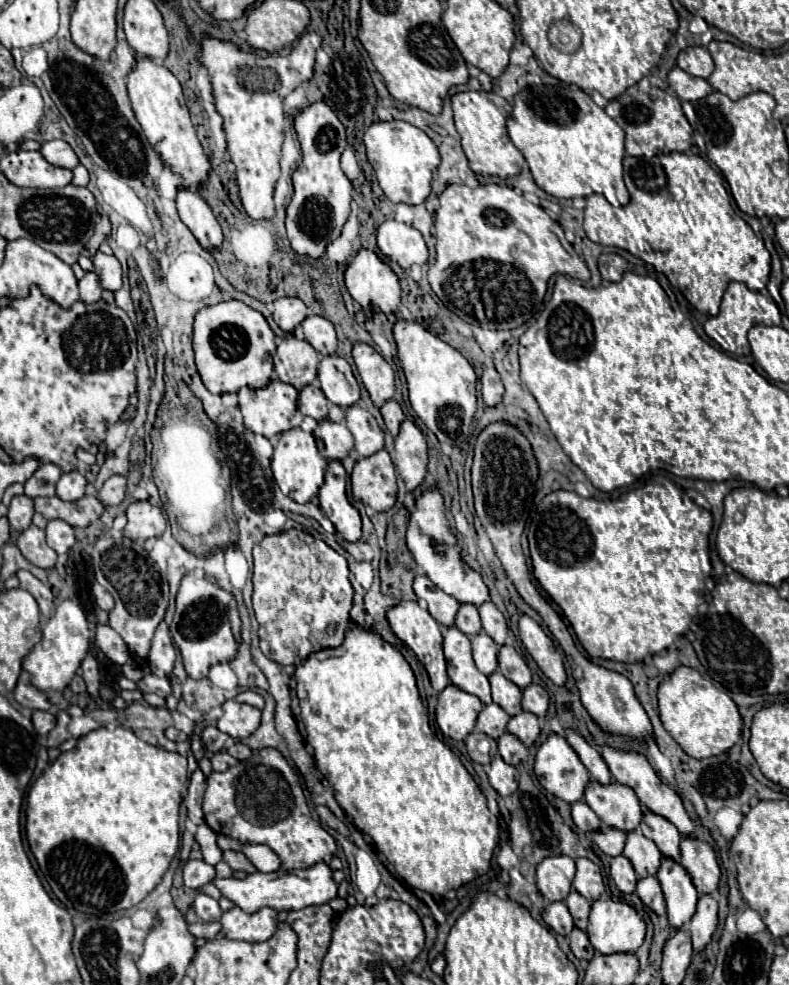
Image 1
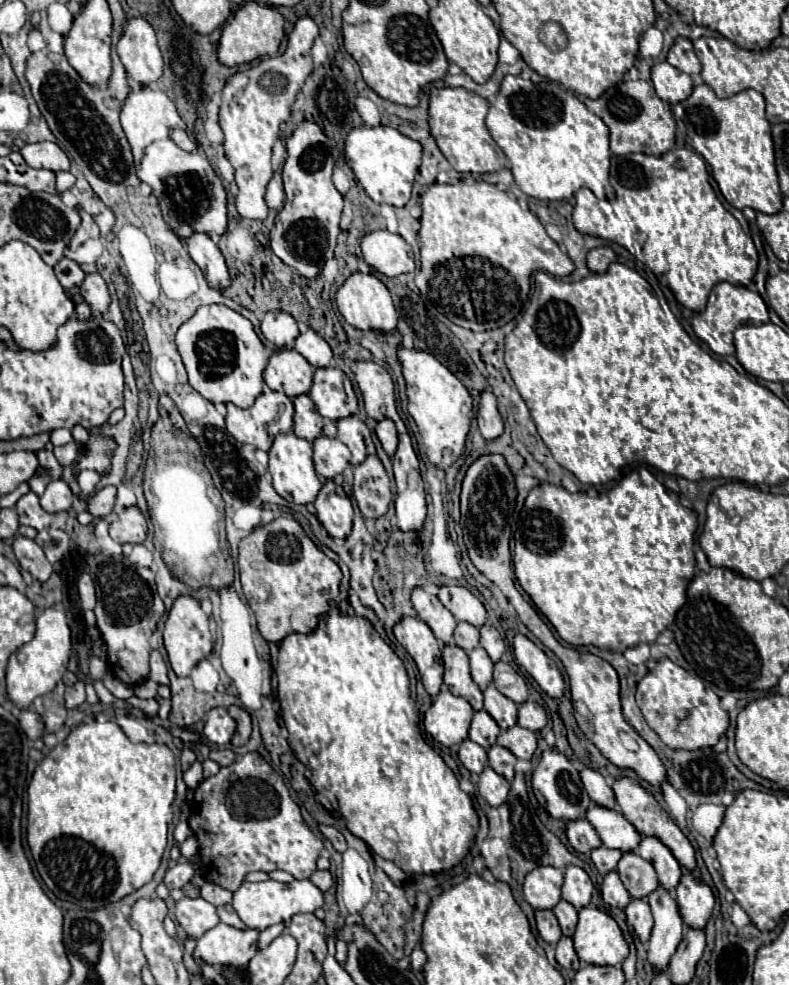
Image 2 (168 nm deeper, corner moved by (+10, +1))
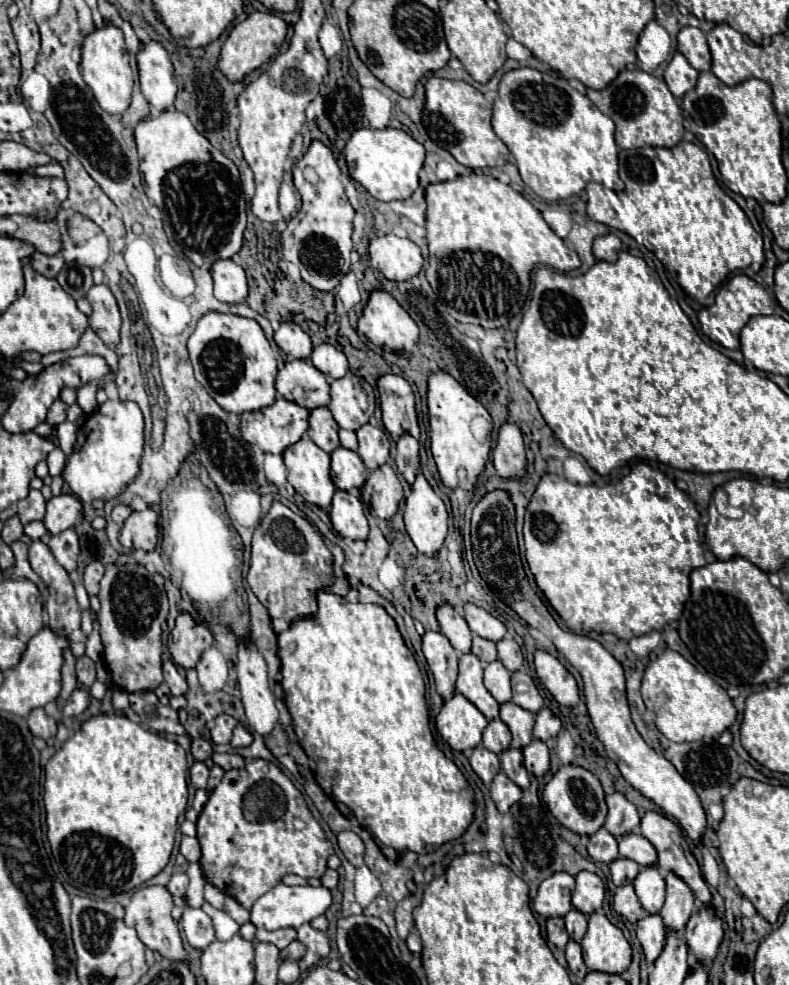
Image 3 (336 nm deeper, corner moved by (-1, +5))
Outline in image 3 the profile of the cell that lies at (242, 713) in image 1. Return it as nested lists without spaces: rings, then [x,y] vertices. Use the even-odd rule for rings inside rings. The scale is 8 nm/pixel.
[[[220,714],[216,720],[214,720],[214,728],[212,728],[212,742],[214,744],[230,744],[232,740],[232,732],[234,732],[234,726],[238,724],[238,720],[230,714]]]

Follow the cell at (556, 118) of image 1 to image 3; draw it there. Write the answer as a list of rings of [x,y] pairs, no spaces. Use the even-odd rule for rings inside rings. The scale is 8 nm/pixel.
[[[518,68],[506,72],[498,88],[498,98],[494,100],[492,128],[514,154],[524,184],[548,202],[580,194],[588,182],[598,182],[612,190],[624,188],[618,175],[618,146],[614,142],[612,118],[602,114],[590,98],[574,90],[562,76],[544,74],[534,68]]]

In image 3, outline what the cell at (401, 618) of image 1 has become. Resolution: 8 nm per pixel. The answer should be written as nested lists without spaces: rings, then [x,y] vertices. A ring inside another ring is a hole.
[[[426,632],[422,636],[422,652],[436,680],[438,694],[448,700],[454,694],[454,682],[458,674],[458,654],[450,640],[442,632]]]

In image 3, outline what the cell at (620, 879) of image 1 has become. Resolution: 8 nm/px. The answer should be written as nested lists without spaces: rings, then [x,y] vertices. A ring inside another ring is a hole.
[[[624,884],[624,886],[618,886],[616,888],[616,894],[614,894],[614,910],[620,916],[624,916],[626,920],[630,920],[630,922],[638,922],[640,918],[644,918],[644,914],[648,914],[640,906],[640,900],[638,900],[632,884]]]

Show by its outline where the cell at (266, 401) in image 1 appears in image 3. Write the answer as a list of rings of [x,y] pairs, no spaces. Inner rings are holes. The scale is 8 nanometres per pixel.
[[[278,398],[274,404],[256,410],[256,412],[244,412],[240,416],[240,434],[246,442],[258,446],[264,452],[282,454],[288,446],[296,444],[304,432],[308,430],[308,410],[302,406],[296,406],[296,402],[288,402],[284,398]]]

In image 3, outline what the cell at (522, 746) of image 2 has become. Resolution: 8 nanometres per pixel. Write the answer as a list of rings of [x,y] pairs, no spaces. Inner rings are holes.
[[[534,738],[530,744],[526,744],[522,748],[522,754],[524,754],[524,766],[534,774],[534,776],[544,776],[548,772],[548,766],[550,766],[550,752],[548,752],[548,746]]]

